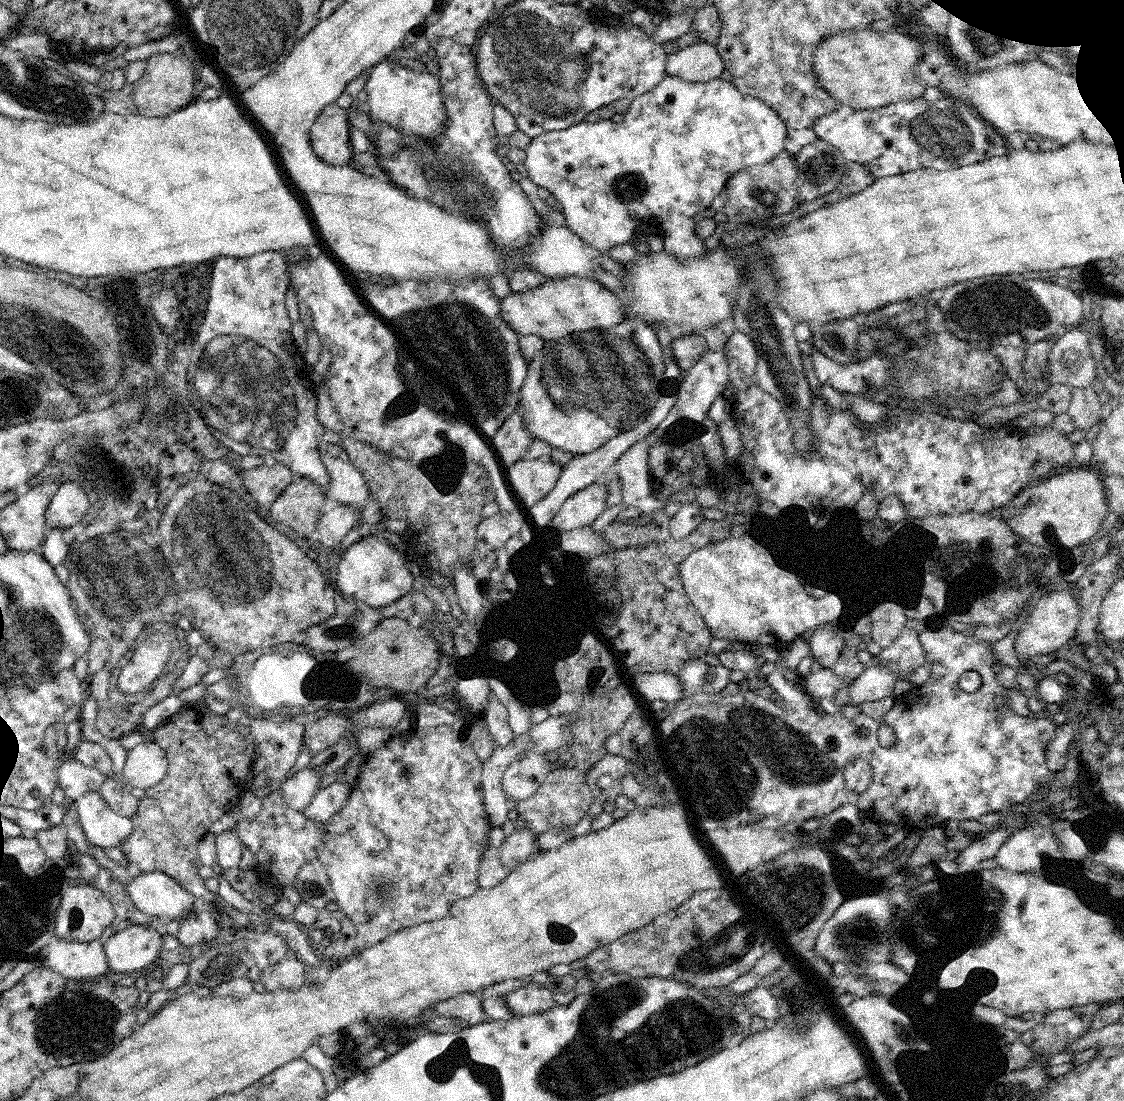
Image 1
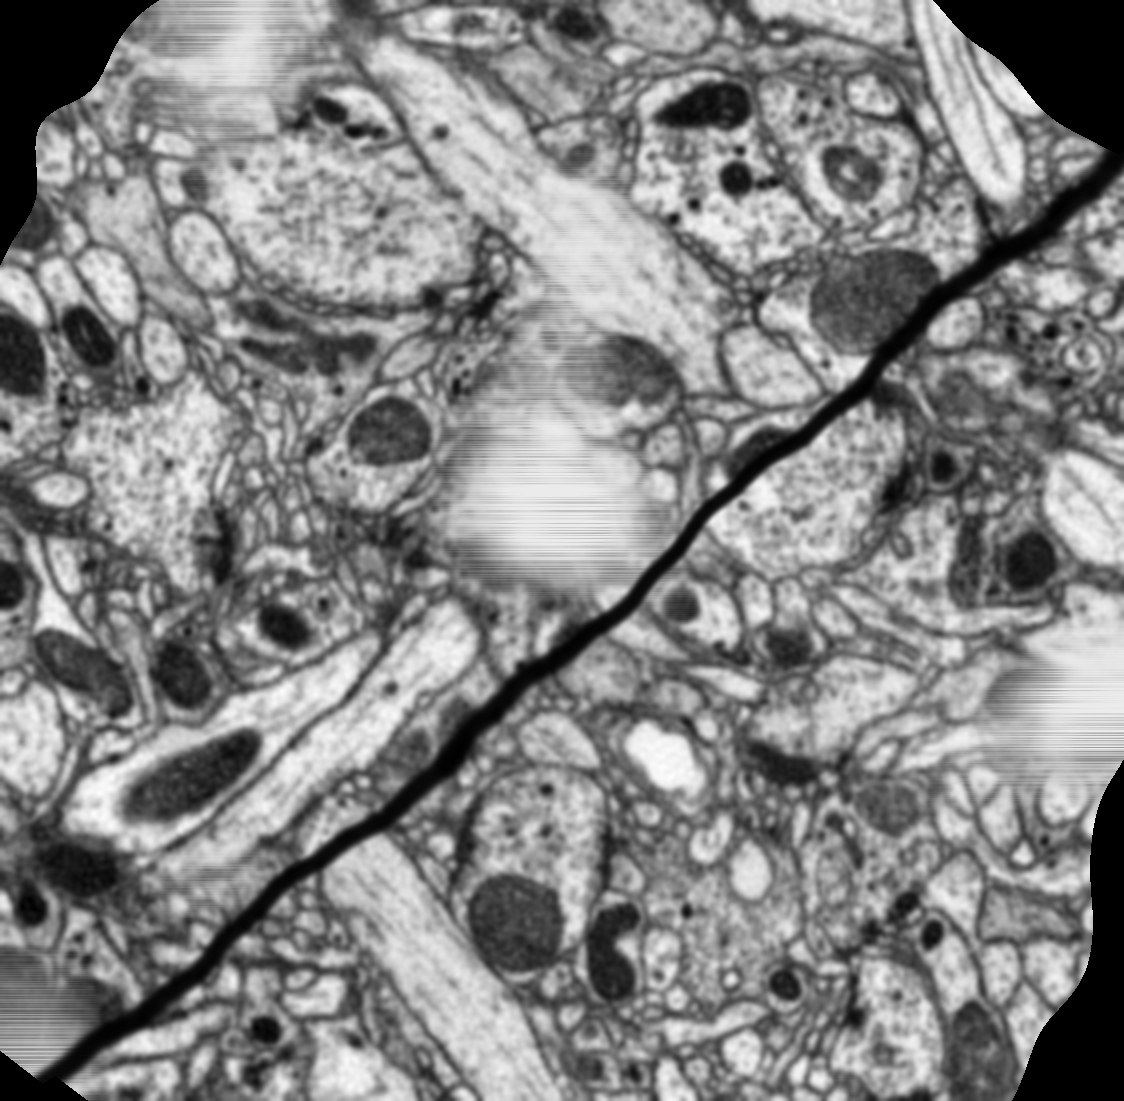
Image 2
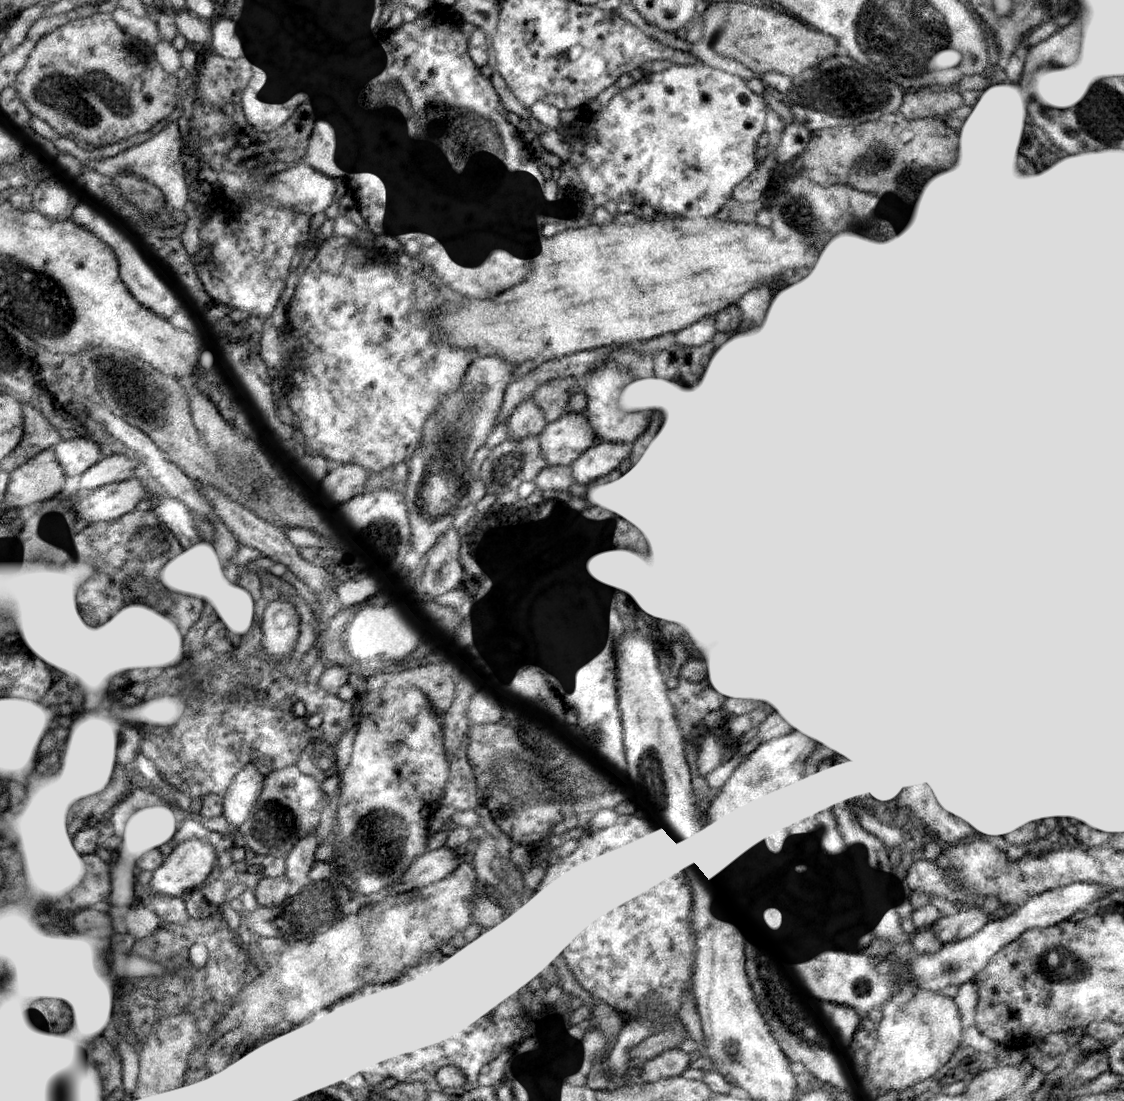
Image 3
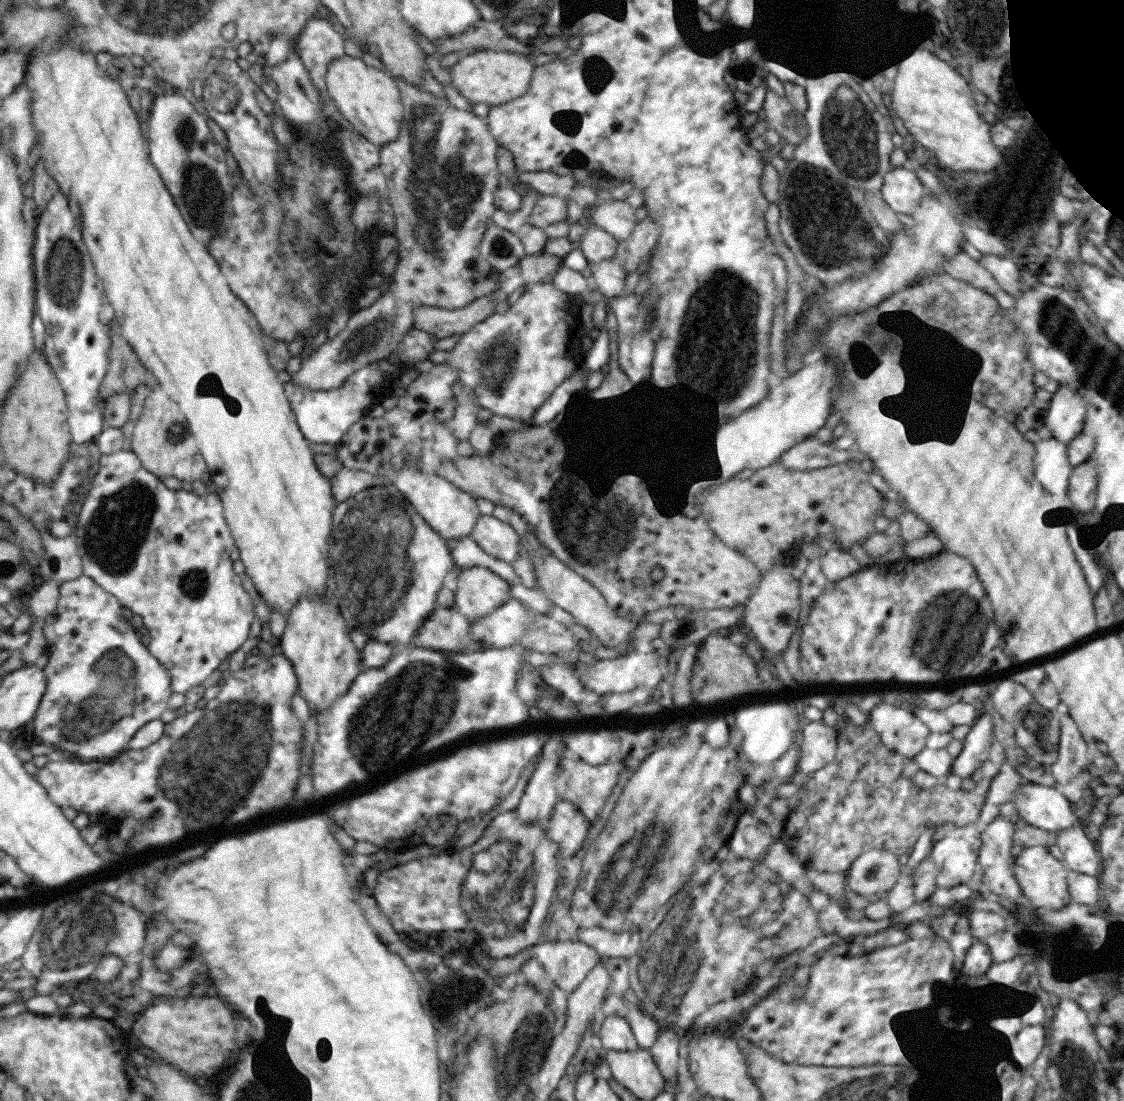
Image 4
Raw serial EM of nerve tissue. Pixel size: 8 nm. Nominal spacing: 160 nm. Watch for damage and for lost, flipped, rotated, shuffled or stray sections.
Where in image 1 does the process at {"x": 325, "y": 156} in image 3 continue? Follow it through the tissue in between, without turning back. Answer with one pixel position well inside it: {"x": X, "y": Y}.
{"x": 330, "y": 135}

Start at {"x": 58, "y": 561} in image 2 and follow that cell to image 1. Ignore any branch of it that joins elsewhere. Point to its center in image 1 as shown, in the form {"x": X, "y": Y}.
{"x": 1033, "y": 849}

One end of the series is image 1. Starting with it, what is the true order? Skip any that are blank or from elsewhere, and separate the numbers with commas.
1, 4, 2, 3

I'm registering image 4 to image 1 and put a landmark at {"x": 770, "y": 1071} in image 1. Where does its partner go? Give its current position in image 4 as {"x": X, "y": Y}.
{"x": 1043, "y": 224}

